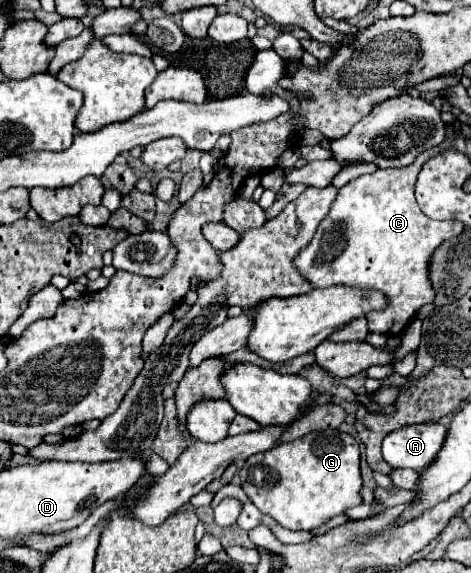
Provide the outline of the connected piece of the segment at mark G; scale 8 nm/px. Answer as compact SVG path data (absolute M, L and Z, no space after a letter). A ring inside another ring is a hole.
M340 430L310 432L268 452L258 452L240 468L240 480L258 510L290 530L312 530L346 508L362 504L360 448L350 434Z

